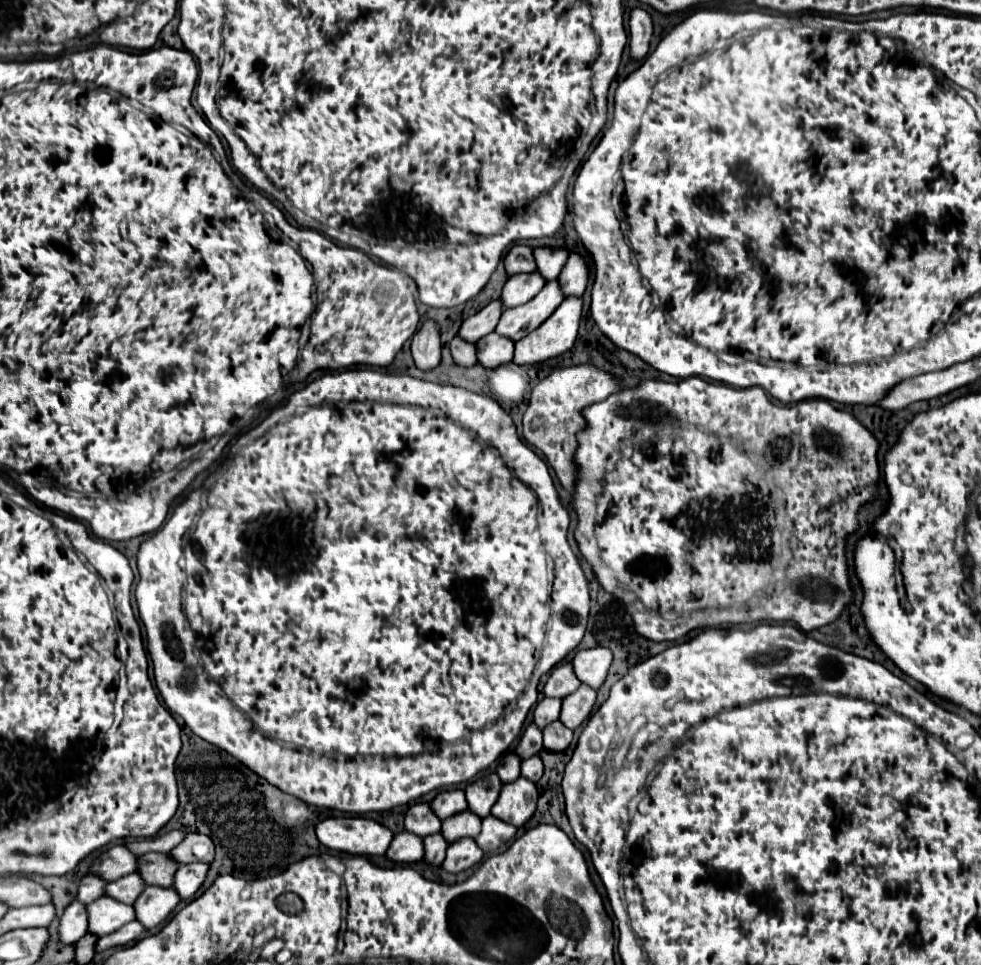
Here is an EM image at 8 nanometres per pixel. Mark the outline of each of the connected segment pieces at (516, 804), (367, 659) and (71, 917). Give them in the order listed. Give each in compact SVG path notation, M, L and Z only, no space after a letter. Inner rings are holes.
M520 776L514 782L502 786L500 798L492 806L492 816L500 816L514 826L524 826L536 810L538 790L536 784Z
M374 370L326 372L326 374L322 374L316 380L306 384L304 388L296 390L288 398L288 402L275 408L261 424L241 434L239 438L237 437L229 447L228 456L221 460L220 465L214 472L209 474L203 486L194 490L194 492L190 492L186 496L186 500L174 508L174 514L170 516L166 526L156 530L150 538L146 538L140 544L140 550L138 550L138 556L136 556L138 572L140 572L140 580L138 580L138 586L136 586L136 602L138 602L140 620L142 620L142 624L146 628L146 648L150 658L152 658L152 664L154 664L156 688L158 688L160 696L164 698L166 708L170 712L178 714L184 720L184 724L198 738L206 740L212 746L218 746L218 748L226 750L240 764L244 764L246 768L256 772L260 778L264 778L272 786L276 786L282 792L292 794L292 796L296 796L296 798L300 798L300 800L304 800L306 804L312 804L312 806L334 808L334 810L352 812L352 814L382 812L382 810L390 810L390 808L408 804L408 802L420 798L422 794L428 794L430 790L446 788L446 786L458 786L462 782L472 780L480 770L488 768L496 758L500 758L512 746L512 742L520 736L522 724L524 724L530 708L538 701L537 687L540 678L550 672L558 662L562 662L580 644L580 640L584 638L588 612L590 612L590 594L588 594L588 580L584 576L580 560L578 560L578 556L572 552L572 548L568 544L568 526L570 526L570 514L560 502L560 496L558 496L558 492L554 488L554 482L550 478L546 462L540 456L536 456L534 450L518 438L516 426L514 426L510 414L498 402L494 402L492 398L488 398L484 394L470 392L466 388L458 388L458 386L450 386L450 384L436 384L436 382L412 378L412 376L406 376L406 374L394 376L394 374L380 374L380 372L374 372ZM368 400L390 400L390 402L396 402L396 404L368 402ZM260 430L264 432L262 436L258 436ZM482 554L486 558L488 568L482 568Z
M72 902L60 920L60 940L64 944L76 944L88 932L88 912L82 902Z

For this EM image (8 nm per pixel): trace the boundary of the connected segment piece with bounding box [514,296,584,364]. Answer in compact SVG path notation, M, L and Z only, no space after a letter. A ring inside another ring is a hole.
M568 296L542 326L516 342L514 362L536 364L568 352L580 330L582 306L582 296Z

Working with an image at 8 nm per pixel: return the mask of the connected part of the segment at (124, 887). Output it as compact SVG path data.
M134 872L130 876L122 876L116 882L110 882L106 886L106 894L124 904L134 904L144 888L146 888L146 882L142 880L142 876L138 876L138 872Z

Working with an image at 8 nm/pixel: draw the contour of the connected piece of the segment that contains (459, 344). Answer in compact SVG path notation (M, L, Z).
M456 336L452 342L450 342L450 350L452 350L452 358L456 364L462 364L462 366L470 366L470 364L476 364L476 344L472 342L466 342L464 338Z

